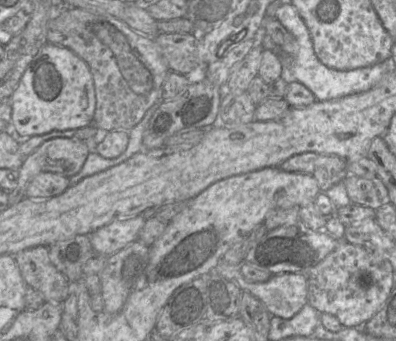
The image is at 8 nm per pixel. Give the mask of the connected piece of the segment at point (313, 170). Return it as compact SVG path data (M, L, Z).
M312 152L290 157L279 166L279 169L313 176L317 180L321 192L343 182L348 175L347 162L344 158Z

